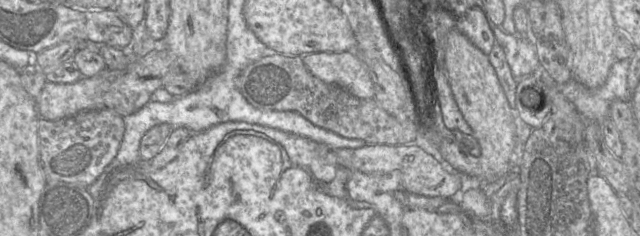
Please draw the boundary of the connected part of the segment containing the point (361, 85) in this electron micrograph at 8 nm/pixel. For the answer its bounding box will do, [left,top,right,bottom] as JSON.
[303,51,375,99]

